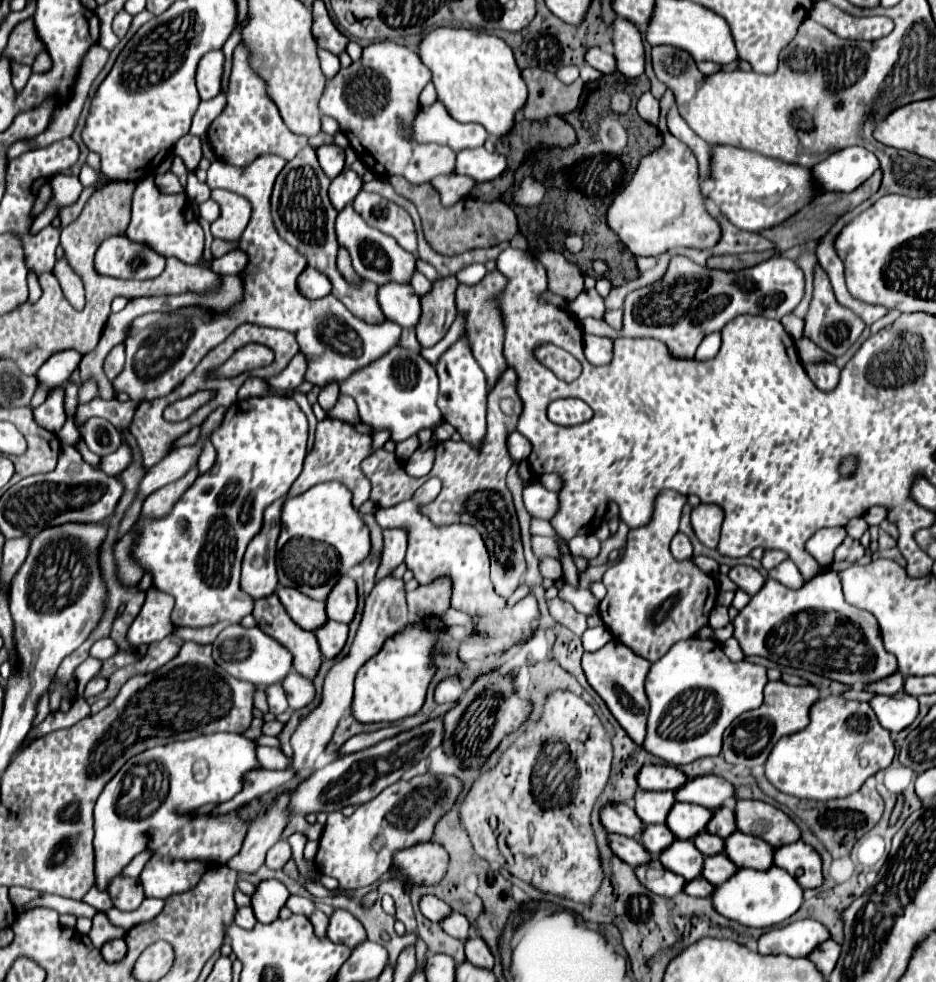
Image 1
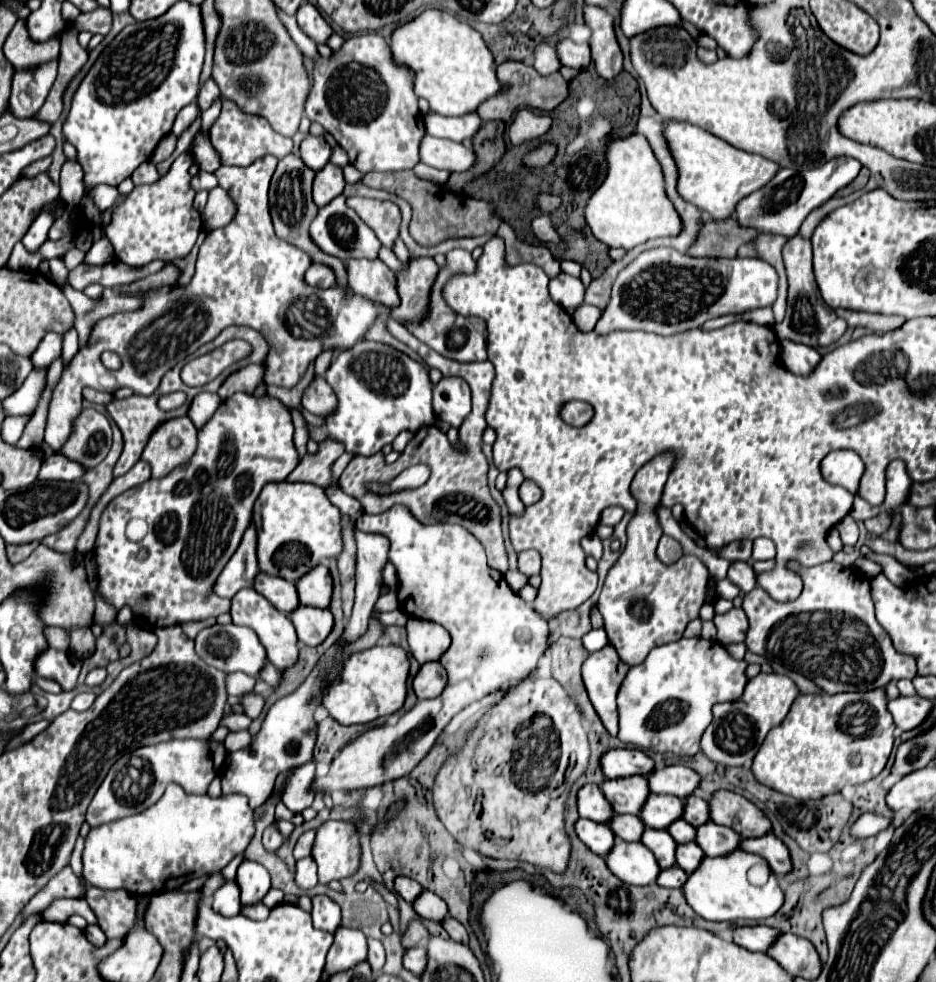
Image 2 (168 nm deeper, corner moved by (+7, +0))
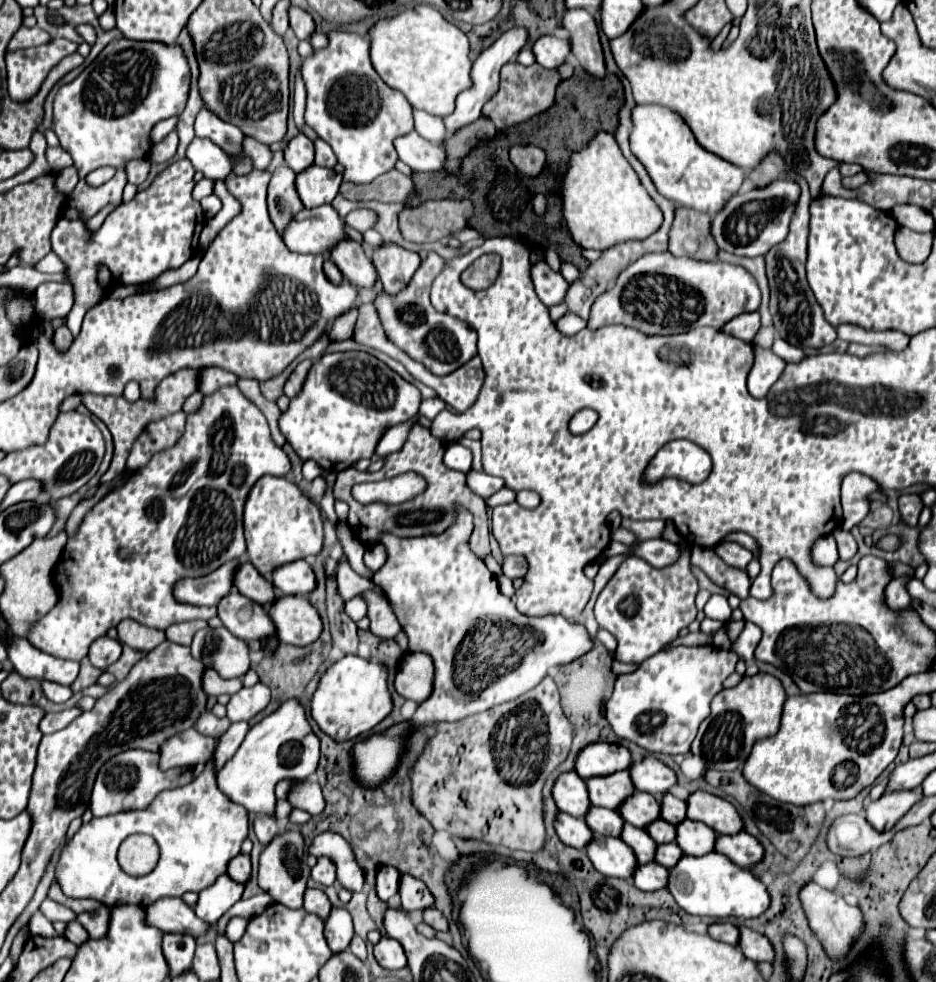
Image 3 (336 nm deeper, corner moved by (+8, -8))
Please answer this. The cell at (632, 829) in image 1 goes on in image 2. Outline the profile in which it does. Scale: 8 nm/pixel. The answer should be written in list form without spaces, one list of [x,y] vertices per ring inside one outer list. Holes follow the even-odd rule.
[[[587,783],[577,791],[577,809],[579,817],[597,823],[609,823],[609,815],[613,815],[613,807],[609,807],[609,801],[601,795],[601,789],[595,783]]]

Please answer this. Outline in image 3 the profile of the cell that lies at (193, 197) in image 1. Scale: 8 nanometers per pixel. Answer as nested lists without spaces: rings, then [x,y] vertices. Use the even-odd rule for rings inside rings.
[[[208,195],[208,197],[204,197],[202,201],[200,201],[200,205],[202,205],[202,209],[206,211],[206,215],[208,217],[214,217],[220,209],[222,209],[222,201],[220,201],[220,197],[218,195]]]

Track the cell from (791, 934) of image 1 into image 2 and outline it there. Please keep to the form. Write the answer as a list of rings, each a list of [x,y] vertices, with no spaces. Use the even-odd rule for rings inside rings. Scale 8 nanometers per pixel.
[[[755,925],[755,927],[735,927],[733,929],[733,941],[749,951],[767,951],[769,943],[773,943],[773,939],[779,935],[781,931],[771,929],[771,927],[763,927],[763,925]]]

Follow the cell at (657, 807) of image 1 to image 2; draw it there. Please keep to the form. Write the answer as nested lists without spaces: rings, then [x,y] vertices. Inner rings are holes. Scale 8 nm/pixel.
[[[643,775],[605,779],[599,787],[615,813],[637,815],[637,811],[641,809],[641,803],[645,803],[645,795],[649,795],[649,787]]]

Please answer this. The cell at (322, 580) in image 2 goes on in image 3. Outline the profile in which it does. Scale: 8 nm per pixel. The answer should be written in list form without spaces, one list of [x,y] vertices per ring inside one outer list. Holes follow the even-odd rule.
[[[300,559],[278,567],[274,571],[272,583],[278,595],[304,595],[308,597],[316,589],[316,575],[308,561]]]

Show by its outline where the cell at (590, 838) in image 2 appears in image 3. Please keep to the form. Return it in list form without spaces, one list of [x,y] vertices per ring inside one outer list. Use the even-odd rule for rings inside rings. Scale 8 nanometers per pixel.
[[[562,811],[558,813],[554,827],[556,827],[558,837],[576,849],[584,849],[584,843],[588,843],[588,839],[594,839],[594,835],[592,835],[592,831],[588,831],[584,819],[576,819]]]

